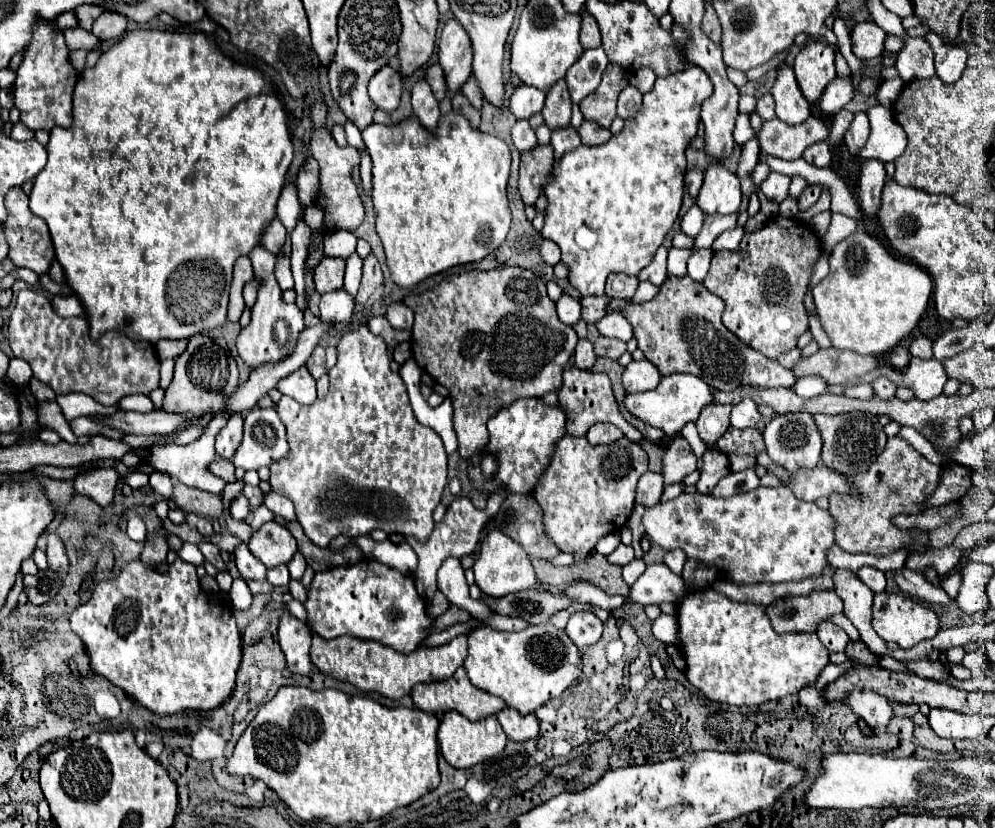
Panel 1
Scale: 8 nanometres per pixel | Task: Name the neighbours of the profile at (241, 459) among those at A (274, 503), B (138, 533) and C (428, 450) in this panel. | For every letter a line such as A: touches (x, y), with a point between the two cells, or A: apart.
A: apart
B: apart
C: touches (285, 436)

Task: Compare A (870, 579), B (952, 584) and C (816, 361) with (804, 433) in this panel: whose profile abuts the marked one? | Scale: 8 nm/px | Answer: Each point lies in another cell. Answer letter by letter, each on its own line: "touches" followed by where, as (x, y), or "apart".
A: apart
B: apart
C: apart

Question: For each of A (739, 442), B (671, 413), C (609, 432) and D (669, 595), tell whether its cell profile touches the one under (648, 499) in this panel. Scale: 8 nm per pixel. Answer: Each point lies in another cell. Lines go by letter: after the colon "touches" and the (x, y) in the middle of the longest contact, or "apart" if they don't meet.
A: apart
B: apart
C: apart
D: apart

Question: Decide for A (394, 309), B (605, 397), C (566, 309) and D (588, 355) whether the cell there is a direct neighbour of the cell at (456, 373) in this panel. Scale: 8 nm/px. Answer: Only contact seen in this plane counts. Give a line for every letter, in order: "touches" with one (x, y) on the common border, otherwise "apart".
A: touches (412, 311)
B: touches (561, 378)
C: touches (558, 317)
D: touches (574, 348)

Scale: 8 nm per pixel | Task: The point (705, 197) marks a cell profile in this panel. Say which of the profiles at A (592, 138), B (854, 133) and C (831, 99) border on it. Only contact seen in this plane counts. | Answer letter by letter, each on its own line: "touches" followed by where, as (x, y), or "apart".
A: apart
B: apart
C: apart

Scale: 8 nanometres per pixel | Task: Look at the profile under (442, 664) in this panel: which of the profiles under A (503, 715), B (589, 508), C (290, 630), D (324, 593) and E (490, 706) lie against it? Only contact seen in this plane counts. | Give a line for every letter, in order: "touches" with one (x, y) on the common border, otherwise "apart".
A: apart
B: apart
C: touches (308, 652)
D: touches (364, 639)
E: touches (434, 681)

